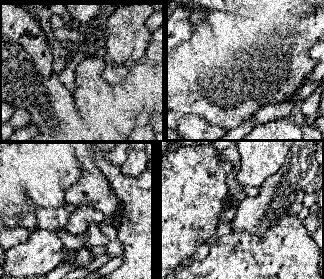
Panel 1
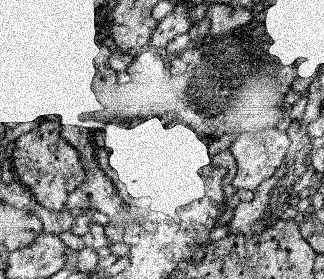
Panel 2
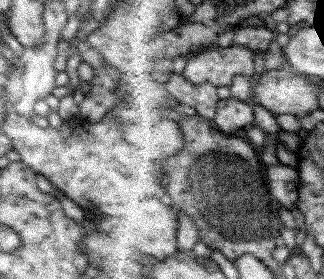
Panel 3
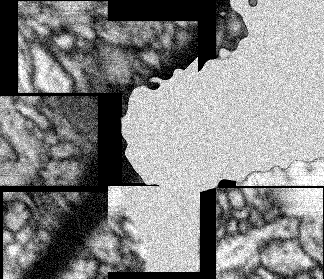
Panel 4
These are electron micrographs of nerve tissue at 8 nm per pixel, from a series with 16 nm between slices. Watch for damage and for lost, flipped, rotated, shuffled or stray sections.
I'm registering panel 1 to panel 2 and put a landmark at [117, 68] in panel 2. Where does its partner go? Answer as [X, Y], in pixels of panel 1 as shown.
[112, 81]

